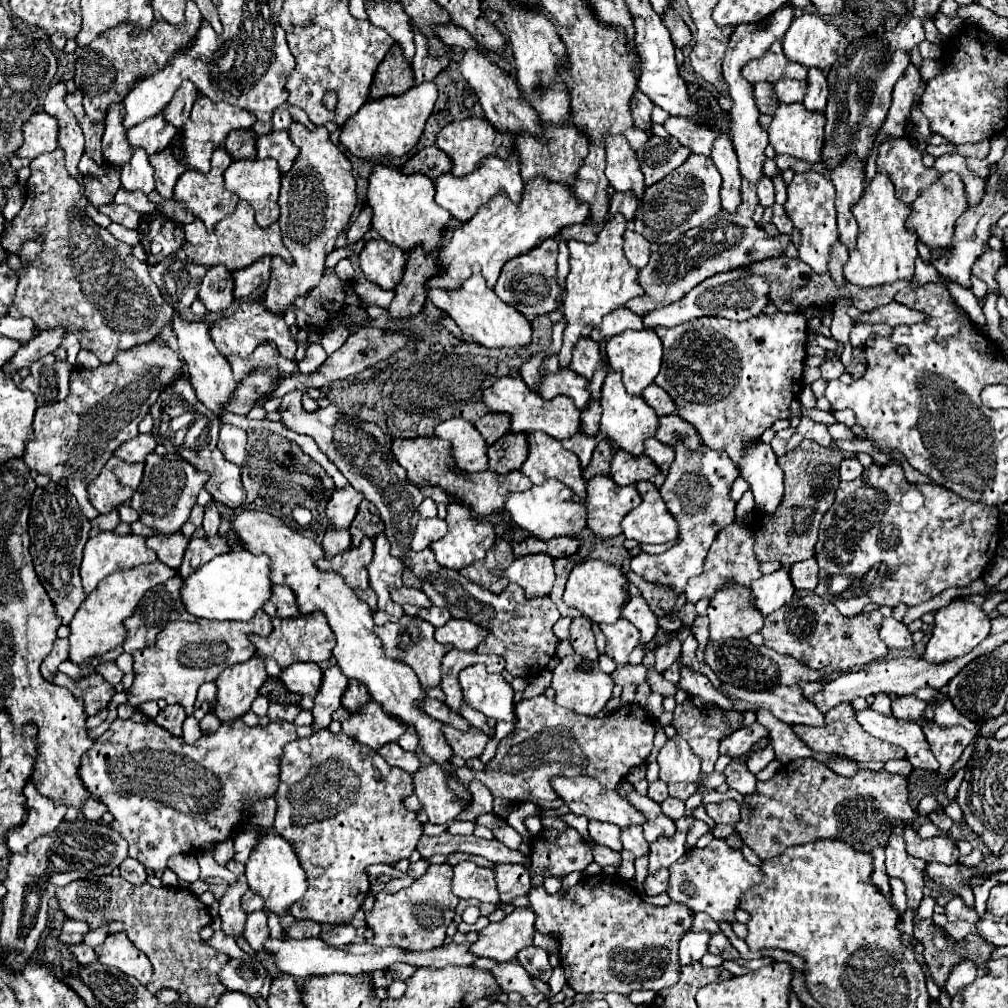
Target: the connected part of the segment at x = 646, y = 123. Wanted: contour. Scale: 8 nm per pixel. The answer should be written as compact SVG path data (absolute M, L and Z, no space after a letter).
M635 92L635 100L633 100L633 116L635 116L635 126L641 128L643 132L651 130L651 112L653 112L653 102L641 92Z

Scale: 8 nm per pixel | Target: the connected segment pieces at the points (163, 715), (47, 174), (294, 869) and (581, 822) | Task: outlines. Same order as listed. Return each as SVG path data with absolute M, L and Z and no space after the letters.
M173 704L173 706L167 706L165 710L159 712L159 716L155 718L155 724L167 728L167 730L173 732L175 736L181 736L181 724L183 724L185 718L187 718L187 714L185 714L183 706Z
M57 148L57 150L49 152L49 154L41 154L41 156L37 156L37 158L31 162L31 178L29 178L27 188L25 188L25 204L23 204L21 212L13 218L13 228L11 228L9 232L3 234L1 246L3 246L7 252L19 254L19 246L21 246L25 240L33 240L35 234L43 234L43 236L45 236L45 244L43 244L43 252L35 258L35 262L33 262L31 266L23 266L23 274L19 276L17 296L15 296L15 300L13 300L13 306L9 308L9 316L13 316L13 318L25 318L25 316L27 316L27 318L31 318L31 320L35 322L35 326L37 326L39 330L57 328L57 326L67 328L67 332L73 332L73 334L79 338L81 348L93 352L93 354L101 360L101 364L111 364L111 362L115 360L117 352L121 352L121 350L131 350L131 348L135 348L135 346L139 346L139 344L149 344L149 342L153 342L153 340L161 334L163 326L171 322L171 318L173 318L173 314L175 314L175 308L171 308L171 306L163 300L159 288L155 286L155 282L153 282L151 276L149 276L149 266L147 266L145 262L139 262L139 260L131 254L129 244L119 242L107 228L97 226L91 218L85 216L85 212L83 212L83 200L85 200L85 198L83 198L81 192L79 192L77 180L67 172L67 168L63 168L63 150L61 150L61 148Z
M263 828L263 834L265 836L259 840L259 848L255 848L249 862L245 864L245 878L247 878L249 888L265 900L267 912L275 912L277 916L281 916L281 914L287 914L289 908L305 896L307 874L301 868L295 852L293 852L291 844L287 844L287 840L283 840L273 828L269 828L269 830Z
M567 814L567 816L563 816L563 820L567 822L567 824L571 824L581 836L583 836L583 840L589 840L589 844L593 842L593 838L589 836L589 830L587 830L587 826L589 826L589 820L585 820L585 816L577 816L577 814Z

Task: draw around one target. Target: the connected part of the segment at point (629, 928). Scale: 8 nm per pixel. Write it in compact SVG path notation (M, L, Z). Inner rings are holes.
M597 874L583 876L575 886L567 888L565 894L555 892L549 894L543 886L531 888L529 904L537 912L535 928L541 934L557 936L561 946L561 968L565 970L567 984L575 992L617 992L631 994L635 990L663 990L679 980L679 964L677 964L677 946L683 934L691 928L693 914L683 904L671 902L669 906L653 906L645 902L635 888L623 880L619 874Z

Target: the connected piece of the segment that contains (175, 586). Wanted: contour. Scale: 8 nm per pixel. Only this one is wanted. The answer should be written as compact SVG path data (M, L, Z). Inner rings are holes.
M173 576L173 578L167 580L165 584L159 584L159 586L155 586L151 592L147 592L147 596L145 596L145 598L141 600L141 604L139 604L139 610L137 610L133 616L129 616L129 618L125 620L127 630L129 630L127 640L125 640L119 648L115 648L115 650L111 650L111 652L107 652L107 654L103 654L103 656L91 658L91 660L89 660L89 666L97 666L97 664L101 664L101 662L115 660L121 652L135 652L135 650L139 650L139 648L145 648L145 646L155 644L157 634L159 634L161 628L163 628L167 622L171 622L171 620L189 620L189 622L191 622L191 620L197 620L197 616L193 616L193 614L187 612L183 600L181 600L181 586L183 586L183 578Z

